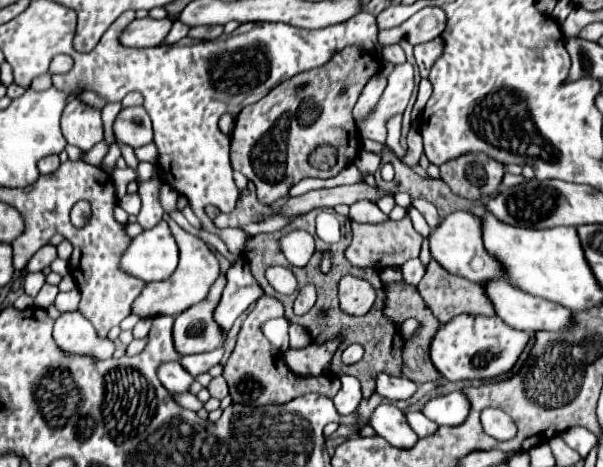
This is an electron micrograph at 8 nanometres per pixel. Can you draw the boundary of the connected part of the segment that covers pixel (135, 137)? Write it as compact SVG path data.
M144 106L122 108L114 120L114 136L118 142L140 148L152 142L152 122Z

